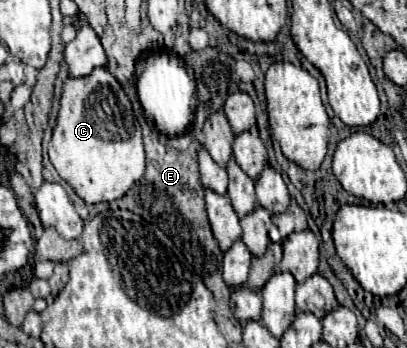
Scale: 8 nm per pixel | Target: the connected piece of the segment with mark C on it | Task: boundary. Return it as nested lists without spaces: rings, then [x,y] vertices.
[[[94,68],[92,74],[84,78],[66,78],[48,156],[60,178],[66,180],[86,204],[114,202],[142,178],[142,134],[134,128],[128,96],[106,68]]]

